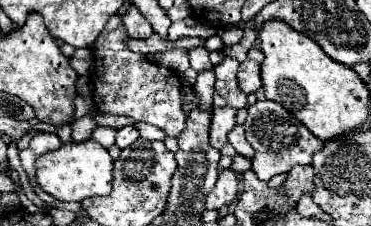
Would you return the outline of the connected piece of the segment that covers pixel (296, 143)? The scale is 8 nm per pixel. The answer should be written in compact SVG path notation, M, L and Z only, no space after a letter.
M257 101L247 111L249 111L249 117L243 127L247 133L247 141L255 149L255 161L251 161L253 163L251 169L263 181L269 181L273 175L287 173L295 165L311 165L313 153L317 153L323 147L321 139L317 139L301 121L291 117L275 101Z

